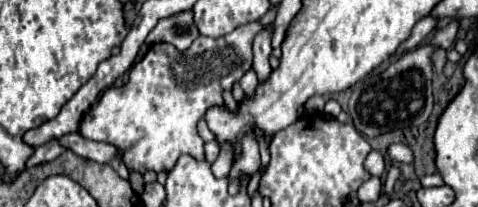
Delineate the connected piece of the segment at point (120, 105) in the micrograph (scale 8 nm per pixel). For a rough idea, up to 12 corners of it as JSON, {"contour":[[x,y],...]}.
{"contour":[[260,23],[156,43],[80,135],[138,173],[204,159],[196,123],[252,65]]}

